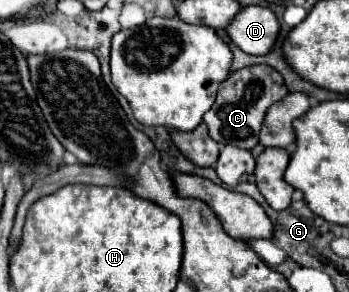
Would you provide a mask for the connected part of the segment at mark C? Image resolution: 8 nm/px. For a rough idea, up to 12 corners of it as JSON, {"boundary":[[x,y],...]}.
{"boundary":[[267,64],[241,68],[203,116],[221,146],[251,150],[289,90]]}

